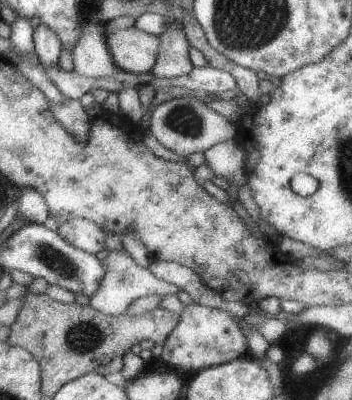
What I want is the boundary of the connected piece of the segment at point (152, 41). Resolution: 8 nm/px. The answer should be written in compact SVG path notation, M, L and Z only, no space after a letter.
M134 27L106 35L107 49L113 63L124 72L142 74L152 71L157 63L161 39Z

